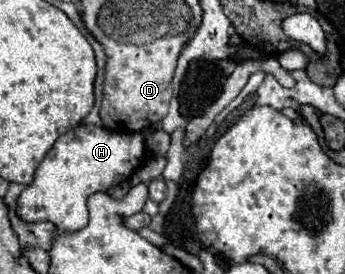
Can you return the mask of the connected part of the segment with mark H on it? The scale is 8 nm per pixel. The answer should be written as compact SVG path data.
M78 125L60 135L48 155L36 169L34 181L20 193L16 215L26 223L52 221L58 231L74 233L88 225L86 199L92 193L108 191L110 187L130 179L142 165L144 137L142 133L118 133L96 125Z

